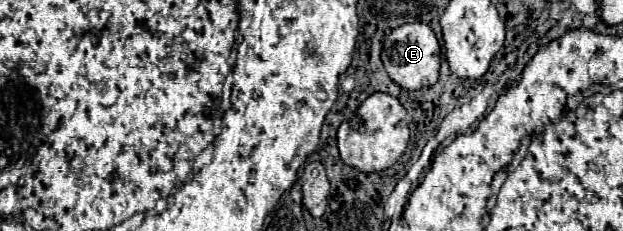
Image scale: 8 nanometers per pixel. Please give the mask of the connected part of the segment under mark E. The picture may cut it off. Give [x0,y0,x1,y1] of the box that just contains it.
[381,23,441,91]

